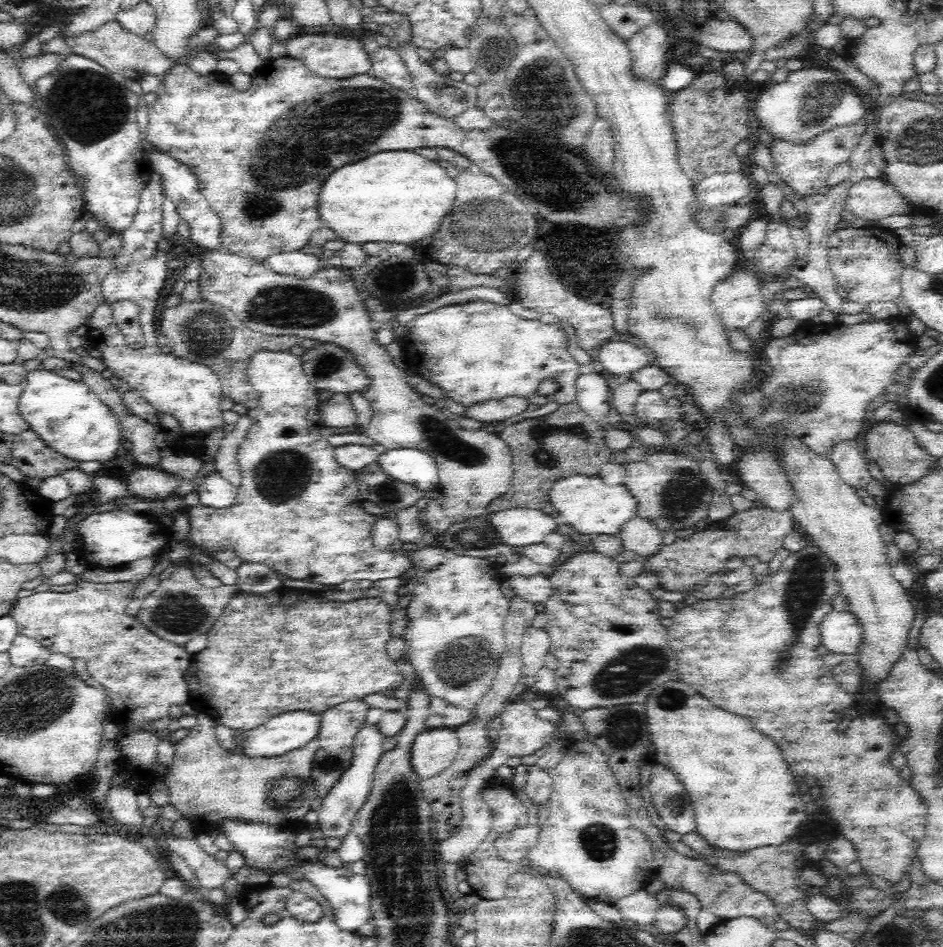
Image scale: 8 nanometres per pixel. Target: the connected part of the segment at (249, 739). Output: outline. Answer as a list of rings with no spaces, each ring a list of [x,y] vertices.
[[[296,710],[276,715],[262,726],[252,730],[244,730],[238,737],[237,751],[248,758],[261,758],[270,762],[275,757],[282,756],[291,750],[304,747],[304,744],[314,738],[320,726],[320,714],[314,714],[310,710]]]

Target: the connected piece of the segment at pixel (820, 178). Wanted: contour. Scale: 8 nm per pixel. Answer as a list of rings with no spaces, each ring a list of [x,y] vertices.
[[[859,122],[849,126],[842,126],[831,130],[826,130],[816,134],[811,140],[804,143],[786,141],[784,139],[774,139],[768,145],[772,156],[774,169],[796,194],[802,198],[815,195],[827,189],[827,180],[831,170],[836,166],[848,162],[852,152],[858,146],[864,132],[865,122]]]

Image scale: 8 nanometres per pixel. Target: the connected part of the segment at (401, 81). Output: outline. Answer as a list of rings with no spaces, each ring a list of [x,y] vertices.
[[[394,44],[380,47],[371,57],[371,69],[367,73],[400,91],[411,92],[412,78],[404,59]]]

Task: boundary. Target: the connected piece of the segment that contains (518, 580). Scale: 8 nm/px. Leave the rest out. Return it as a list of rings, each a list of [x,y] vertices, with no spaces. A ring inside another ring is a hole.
[[[542,574],[525,578],[524,576],[512,576],[505,578],[510,583],[510,588],[516,595],[526,601],[536,604],[544,604],[552,594],[554,594],[554,585],[552,578]]]

